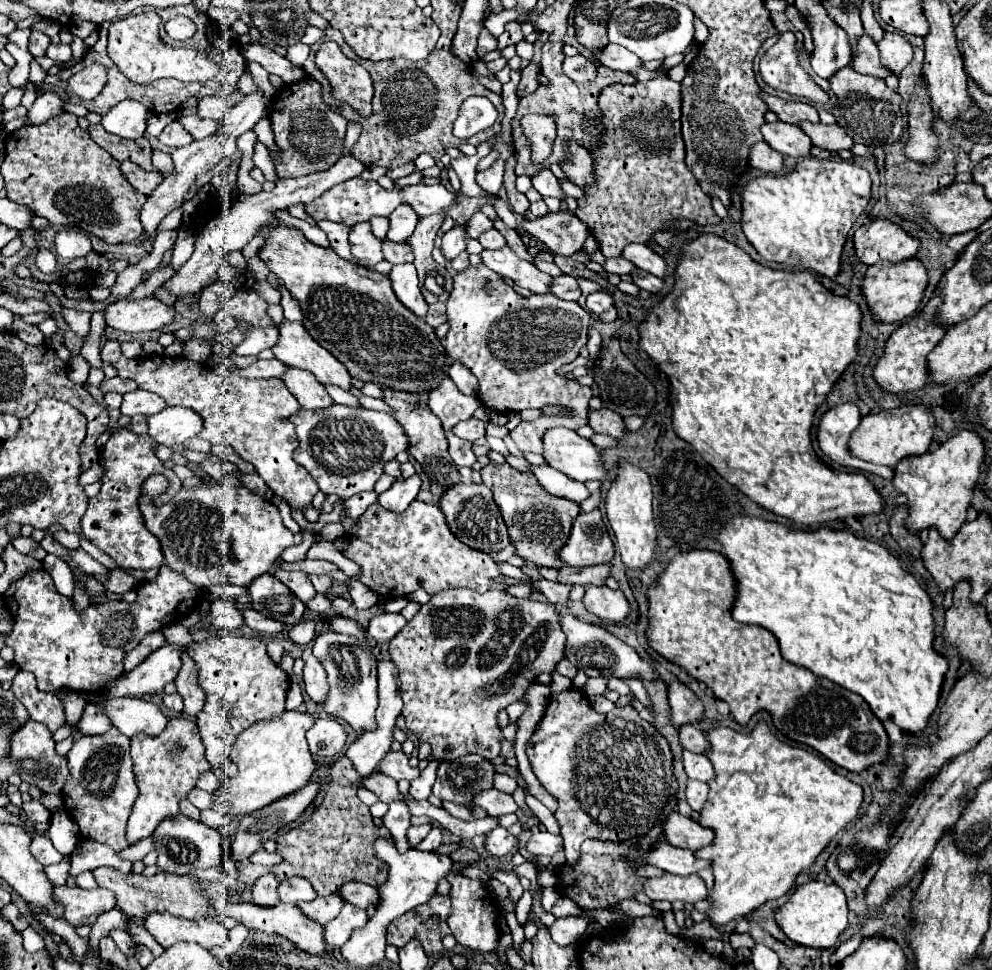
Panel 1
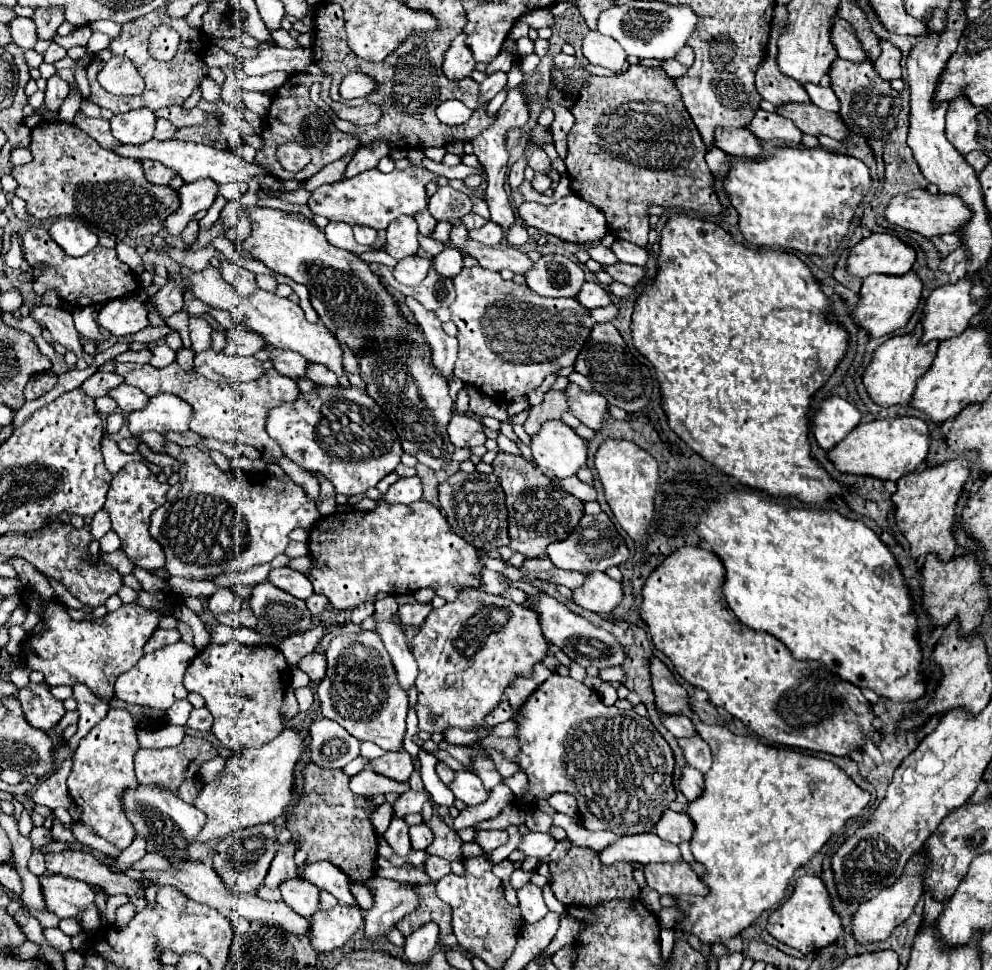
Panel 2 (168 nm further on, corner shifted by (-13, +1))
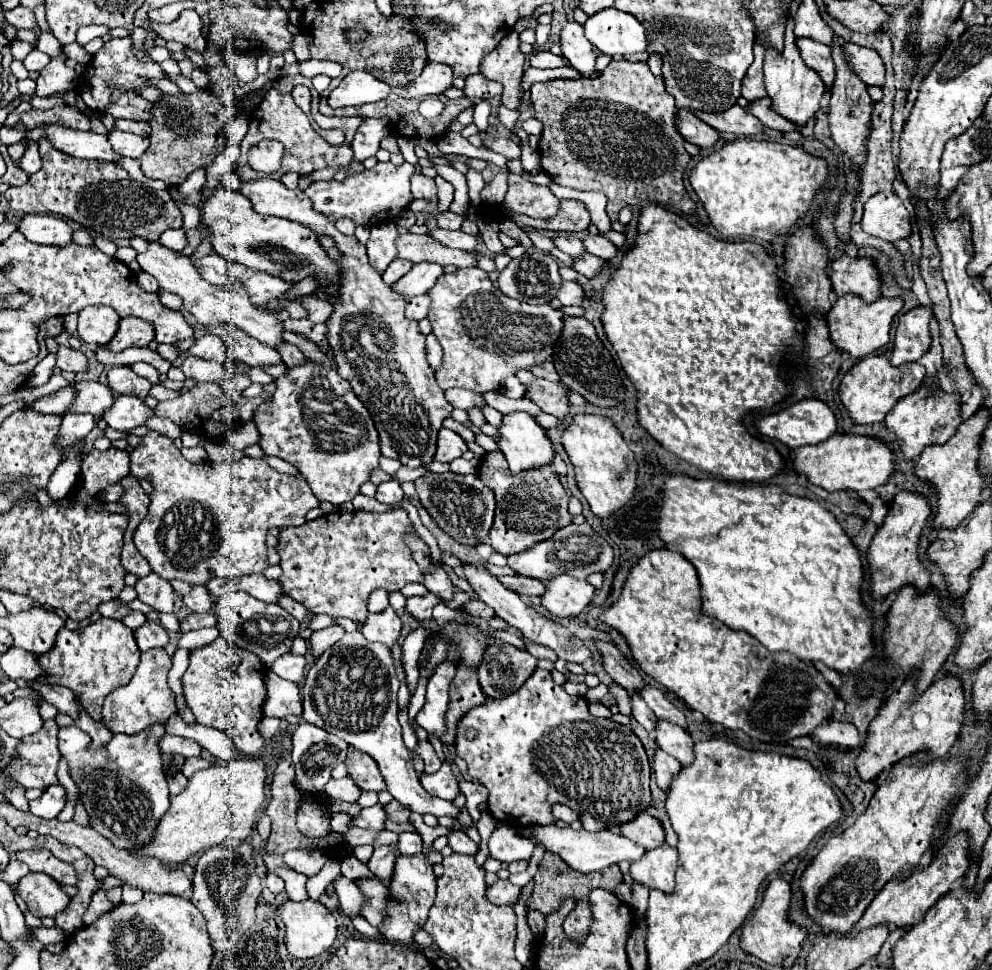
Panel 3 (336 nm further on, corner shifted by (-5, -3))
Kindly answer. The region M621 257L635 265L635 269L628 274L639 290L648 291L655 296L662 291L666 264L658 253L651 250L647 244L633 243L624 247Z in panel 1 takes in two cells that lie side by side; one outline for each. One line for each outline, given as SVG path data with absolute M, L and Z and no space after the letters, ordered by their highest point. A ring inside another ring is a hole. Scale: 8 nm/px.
M633 243L624 247L621 257L635 265L635 268L646 271L659 278L665 277L666 264L663 258L651 250L647 244Z
M635 268L628 274L633 280L632 283L637 285L639 290L648 291L649 293L653 293L655 296L657 296L664 287L664 281L662 278L646 273L646 271L642 271L641 269Z

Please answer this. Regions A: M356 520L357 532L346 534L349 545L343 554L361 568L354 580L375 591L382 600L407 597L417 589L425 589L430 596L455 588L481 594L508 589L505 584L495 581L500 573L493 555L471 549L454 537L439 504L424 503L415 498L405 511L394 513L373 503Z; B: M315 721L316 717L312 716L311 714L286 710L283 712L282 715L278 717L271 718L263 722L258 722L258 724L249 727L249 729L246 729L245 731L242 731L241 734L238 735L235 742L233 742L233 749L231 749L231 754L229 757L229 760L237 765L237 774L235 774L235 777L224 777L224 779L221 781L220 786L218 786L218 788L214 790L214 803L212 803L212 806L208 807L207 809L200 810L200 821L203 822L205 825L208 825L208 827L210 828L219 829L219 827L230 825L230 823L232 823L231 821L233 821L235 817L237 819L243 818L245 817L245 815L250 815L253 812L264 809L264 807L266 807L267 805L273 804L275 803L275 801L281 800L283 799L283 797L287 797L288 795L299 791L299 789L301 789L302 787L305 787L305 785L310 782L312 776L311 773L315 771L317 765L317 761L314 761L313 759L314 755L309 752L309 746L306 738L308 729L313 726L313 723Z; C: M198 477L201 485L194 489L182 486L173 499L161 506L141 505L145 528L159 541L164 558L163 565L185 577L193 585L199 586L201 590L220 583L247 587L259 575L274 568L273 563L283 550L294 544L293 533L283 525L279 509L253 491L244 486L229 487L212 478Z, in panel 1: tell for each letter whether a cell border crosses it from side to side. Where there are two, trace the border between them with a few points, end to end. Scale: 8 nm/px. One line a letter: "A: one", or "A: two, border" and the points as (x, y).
A: one
B: one
C: one

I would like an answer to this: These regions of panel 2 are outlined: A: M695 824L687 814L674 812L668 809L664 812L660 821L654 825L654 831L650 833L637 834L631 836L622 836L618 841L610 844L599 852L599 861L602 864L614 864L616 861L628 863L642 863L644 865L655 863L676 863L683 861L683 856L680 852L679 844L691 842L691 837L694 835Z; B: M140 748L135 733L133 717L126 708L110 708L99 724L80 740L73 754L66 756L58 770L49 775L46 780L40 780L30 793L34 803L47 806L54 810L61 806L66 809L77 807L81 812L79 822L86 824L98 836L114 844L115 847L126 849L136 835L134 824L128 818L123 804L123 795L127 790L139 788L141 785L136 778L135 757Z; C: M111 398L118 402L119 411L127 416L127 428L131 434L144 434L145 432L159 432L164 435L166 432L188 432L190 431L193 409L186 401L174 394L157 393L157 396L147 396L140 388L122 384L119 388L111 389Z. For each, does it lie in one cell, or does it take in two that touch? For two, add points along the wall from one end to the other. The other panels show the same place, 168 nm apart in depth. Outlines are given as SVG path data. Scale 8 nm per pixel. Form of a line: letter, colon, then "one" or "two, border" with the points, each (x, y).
A: two, border (653, 833), (661, 839), (666, 839), (678, 845)
B: two, border (73, 754), (72, 767), (66, 778), (66, 787), (75, 806)
C: two, border (151, 397), (143, 407), (126, 415)

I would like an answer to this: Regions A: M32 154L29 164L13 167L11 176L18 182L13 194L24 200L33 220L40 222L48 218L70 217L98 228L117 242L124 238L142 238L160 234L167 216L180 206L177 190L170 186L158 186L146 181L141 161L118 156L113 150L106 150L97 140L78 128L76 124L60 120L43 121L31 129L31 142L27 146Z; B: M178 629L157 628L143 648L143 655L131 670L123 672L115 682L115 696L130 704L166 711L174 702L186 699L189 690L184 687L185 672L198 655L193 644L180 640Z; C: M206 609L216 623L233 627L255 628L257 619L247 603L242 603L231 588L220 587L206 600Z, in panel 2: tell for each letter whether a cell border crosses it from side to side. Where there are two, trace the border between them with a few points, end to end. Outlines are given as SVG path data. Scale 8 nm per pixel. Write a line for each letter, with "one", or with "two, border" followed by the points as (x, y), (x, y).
A: one
B: two, border (179, 640), (161, 647), (143, 655)
C: two, border (242, 603), (234, 611), (227, 611), (214, 616)

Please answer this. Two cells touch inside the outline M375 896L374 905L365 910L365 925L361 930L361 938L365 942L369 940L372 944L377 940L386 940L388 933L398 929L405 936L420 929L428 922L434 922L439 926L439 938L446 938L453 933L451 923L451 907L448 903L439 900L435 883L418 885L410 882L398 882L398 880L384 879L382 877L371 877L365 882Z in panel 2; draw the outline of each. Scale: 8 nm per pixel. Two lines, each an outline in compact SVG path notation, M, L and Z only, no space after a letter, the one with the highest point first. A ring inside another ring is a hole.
M371 877L365 882L375 896L374 905L369 910L365 910L365 925L361 930L361 938L365 942L369 940L372 944L377 940L386 940L388 933L397 929L397 924L403 918L416 911L419 905L419 895L417 892L418 884L410 882L398 882L398 880L384 879L382 877Z
M435 883L418 885L419 905L414 913L400 920L397 929L405 936L420 929L428 922L439 926L439 938L446 938L453 933L451 923L451 907L448 903L439 900Z

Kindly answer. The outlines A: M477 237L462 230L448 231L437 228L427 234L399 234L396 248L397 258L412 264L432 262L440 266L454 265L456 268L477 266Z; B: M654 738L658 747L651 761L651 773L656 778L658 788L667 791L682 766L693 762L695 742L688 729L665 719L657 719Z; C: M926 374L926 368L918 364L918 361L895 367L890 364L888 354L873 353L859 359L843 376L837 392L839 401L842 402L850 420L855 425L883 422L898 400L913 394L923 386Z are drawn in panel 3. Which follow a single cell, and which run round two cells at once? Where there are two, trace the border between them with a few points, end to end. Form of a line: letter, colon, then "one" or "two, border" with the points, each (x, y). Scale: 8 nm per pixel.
A: two, border (427, 232), (430, 236), (448, 247), (474, 251)
B: two, border (658, 747), (671, 755), (681, 766)
C: one

